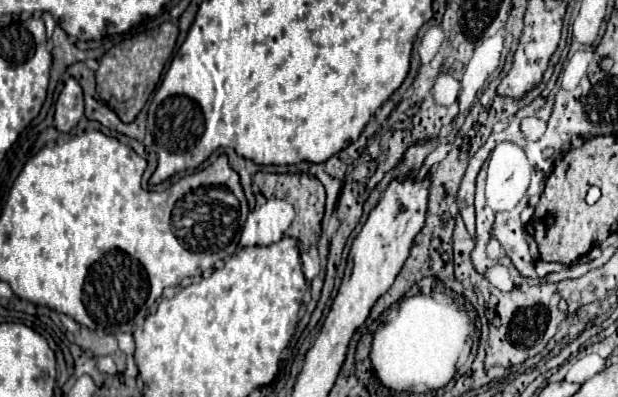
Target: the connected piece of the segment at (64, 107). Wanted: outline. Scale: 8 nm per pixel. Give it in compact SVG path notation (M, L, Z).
M69 78L57 98L53 126L59 132L69 132L73 126L77 126L81 116L83 116L83 90L75 78Z

